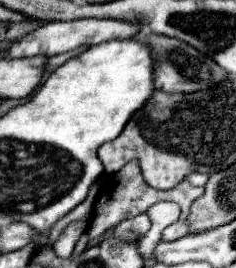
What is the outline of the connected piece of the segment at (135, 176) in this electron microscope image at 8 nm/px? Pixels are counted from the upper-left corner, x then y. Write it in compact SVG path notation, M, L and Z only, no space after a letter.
M130 161L126 167L122 167L118 173L106 177L106 181L102 183L100 187L100 195L98 195L98 201L96 201L96 207L94 207L94 217L90 221L90 227L88 227L88 235L90 239L96 239L96 237L102 237L104 231L108 229L114 229L120 221L124 219L132 219L140 213L146 213L146 209L158 201L176 201L182 209L180 213L180 219L166 227L164 229L164 241L176 241L180 237L184 237L188 233L188 225L186 225L186 217L188 217L188 211L190 211L190 205L194 199L198 199L200 195L204 193L204 187L192 187L188 181L182 181L180 185L176 185L174 189L168 189L168 191L156 191L152 189L150 185L146 185L142 181L142 173L140 173L140 167L138 167L138 161Z

